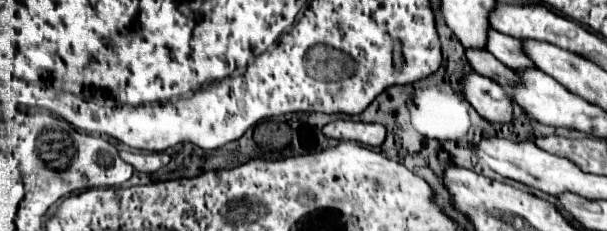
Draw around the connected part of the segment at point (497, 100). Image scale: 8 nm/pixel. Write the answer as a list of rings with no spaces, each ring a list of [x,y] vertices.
[[[474,71],[462,77],[462,95],[490,123],[508,123],[518,113],[518,107],[510,101],[504,87]]]

